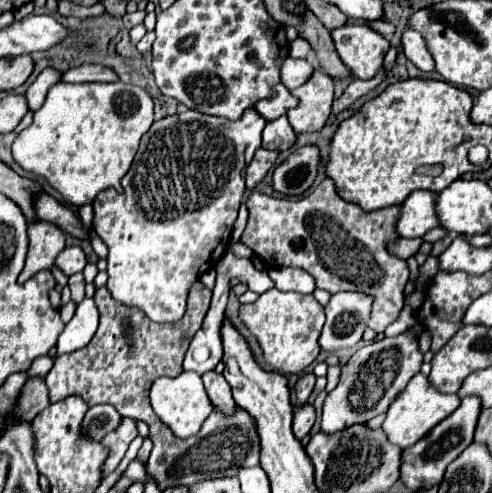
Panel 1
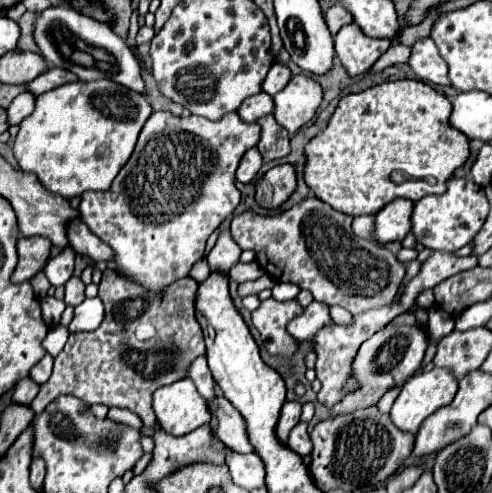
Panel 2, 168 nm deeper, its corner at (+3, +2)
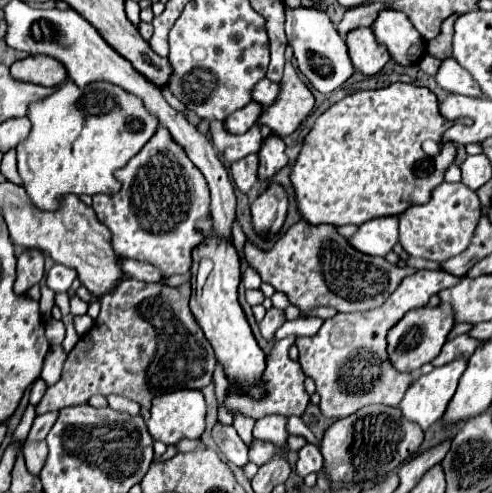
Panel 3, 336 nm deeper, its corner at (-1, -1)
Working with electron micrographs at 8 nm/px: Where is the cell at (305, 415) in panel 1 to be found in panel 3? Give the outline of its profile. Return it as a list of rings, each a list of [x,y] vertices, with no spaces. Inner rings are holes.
[[[305,444],[301,450],[297,450],[297,464],[295,464],[295,472],[299,476],[307,476],[311,472],[319,472],[323,466],[323,458],[321,452],[315,444]]]

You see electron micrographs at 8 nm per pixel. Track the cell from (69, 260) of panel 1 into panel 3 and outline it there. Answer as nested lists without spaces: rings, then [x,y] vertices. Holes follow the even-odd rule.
[[[55,264],[49,272],[47,272],[47,286],[53,292],[67,292],[75,280],[77,272],[73,272],[73,268],[65,268],[61,264]]]

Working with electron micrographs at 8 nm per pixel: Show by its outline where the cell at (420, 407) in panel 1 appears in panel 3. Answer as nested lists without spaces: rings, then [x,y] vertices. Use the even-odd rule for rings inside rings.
[[[459,358],[453,360],[451,364],[435,368],[429,374],[419,376],[409,386],[399,404],[403,418],[421,426],[421,430],[427,430],[431,424],[435,424],[443,416],[449,400],[453,398],[457,382],[465,368],[467,360]]]

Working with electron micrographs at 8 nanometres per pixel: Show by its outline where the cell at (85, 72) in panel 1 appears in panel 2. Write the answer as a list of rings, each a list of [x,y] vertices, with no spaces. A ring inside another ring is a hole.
[[[49,69],[47,73],[39,75],[37,79],[33,79],[31,83],[27,83],[27,89],[29,93],[33,93],[35,97],[59,87],[59,85],[65,85],[65,83],[71,83],[71,81],[77,81],[77,77],[73,77],[73,73],[65,73],[65,69]]]

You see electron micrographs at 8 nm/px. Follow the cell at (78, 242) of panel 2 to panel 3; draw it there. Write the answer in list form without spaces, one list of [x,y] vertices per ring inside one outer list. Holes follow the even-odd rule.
[[[119,258],[119,266],[129,278],[143,280],[143,282],[161,282],[161,272],[151,264],[129,260],[129,258]]]

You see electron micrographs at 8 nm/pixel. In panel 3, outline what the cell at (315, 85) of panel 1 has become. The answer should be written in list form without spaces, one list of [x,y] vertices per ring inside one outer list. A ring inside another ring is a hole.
[[[287,62],[281,80],[281,92],[277,100],[263,110],[259,124],[267,124],[275,134],[285,138],[299,128],[299,124],[309,116],[313,106],[315,98],[311,90],[297,76],[293,64]]]

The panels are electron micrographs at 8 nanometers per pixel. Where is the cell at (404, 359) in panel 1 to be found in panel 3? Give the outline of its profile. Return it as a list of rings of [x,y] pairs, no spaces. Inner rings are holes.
[[[439,304],[437,308],[425,306],[425,308],[417,308],[417,310],[407,312],[397,322],[397,326],[393,326],[389,330],[389,336],[387,336],[387,352],[389,352],[391,364],[401,372],[419,370],[423,364],[431,362],[439,354],[451,328],[453,328],[453,310],[447,304]]]

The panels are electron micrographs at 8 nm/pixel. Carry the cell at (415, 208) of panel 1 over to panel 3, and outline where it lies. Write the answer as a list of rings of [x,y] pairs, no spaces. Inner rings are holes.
[[[383,216],[381,220],[369,220],[369,224],[361,224],[359,230],[357,230],[357,234],[349,238],[349,244],[353,248],[357,248],[359,252],[363,252],[363,254],[369,254],[369,256],[385,256],[399,242],[397,220],[399,220],[399,216],[389,216],[389,218]]]

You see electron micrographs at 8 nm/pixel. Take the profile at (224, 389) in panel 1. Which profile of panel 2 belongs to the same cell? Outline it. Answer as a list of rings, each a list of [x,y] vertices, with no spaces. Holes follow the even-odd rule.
[[[217,397],[217,405],[221,405],[221,421],[219,421],[219,439],[225,441],[225,447],[235,453],[253,453],[253,445],[247,437],[247,425],[241,413],[227,401]]]

